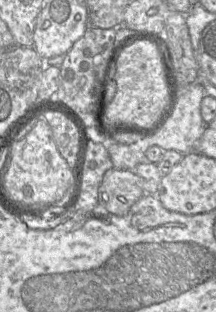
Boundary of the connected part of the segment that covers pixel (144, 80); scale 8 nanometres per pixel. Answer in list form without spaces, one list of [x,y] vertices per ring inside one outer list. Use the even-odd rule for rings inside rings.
[[[147,40],[133,42],[119,55],[113,78],[116,81],[116,94],[106,109],[106,122],[127,122],[142,127],[153,125],[166,106],[169,96],[169,81],[158,48]]]

